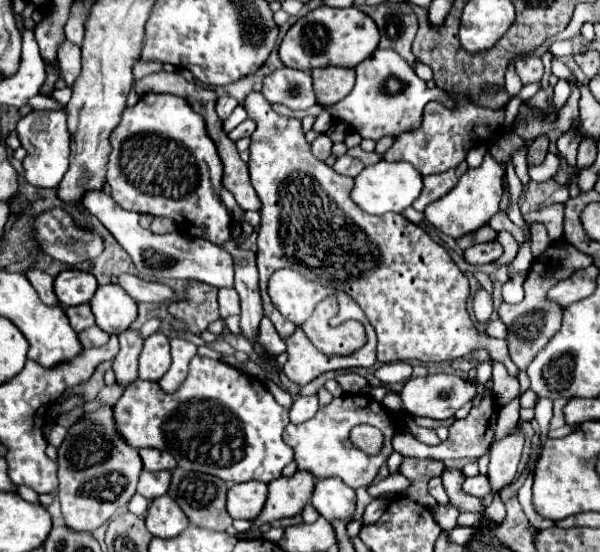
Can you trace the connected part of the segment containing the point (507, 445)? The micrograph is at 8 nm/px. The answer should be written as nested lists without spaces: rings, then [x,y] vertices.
[[[518,427],[514,435],[508,435],[504,439],[496,439],[490,445],[490,463],[488,463],[488,481],[490,481],[490,493],[482,497],[482,509],[486,509],[494,495],[500,493],[506,485],[510,485],[516,477],[516,467],[522,455],[524,445],[524,433]]]

